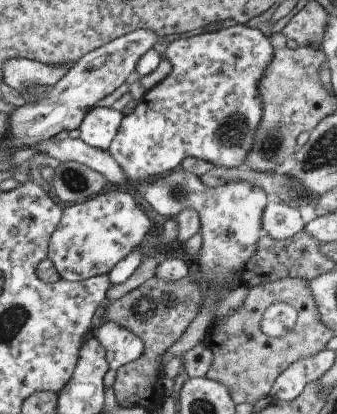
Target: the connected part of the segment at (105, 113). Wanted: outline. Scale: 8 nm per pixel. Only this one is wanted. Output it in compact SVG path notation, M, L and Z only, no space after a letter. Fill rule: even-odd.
M93 107L79 127L79 138L93 148L108 150L125 115L111 107Z

